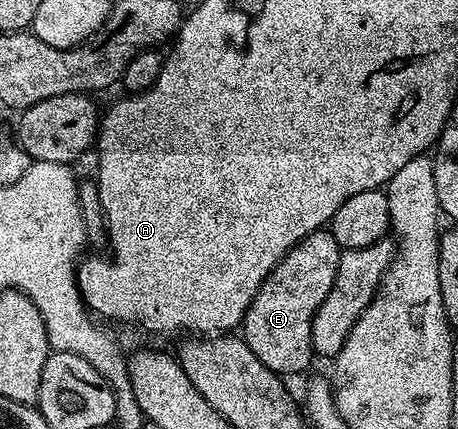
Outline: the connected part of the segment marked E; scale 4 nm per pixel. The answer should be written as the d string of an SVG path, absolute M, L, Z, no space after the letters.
M328 228L311 232L285 253L259 288L255 300L251 300L245 313L243 337L251 352L275 373L282 376L301 374L308 368L309 361L314 361L311 324L315 312L323 300L327 300L331 284L335 284L341 251Z

